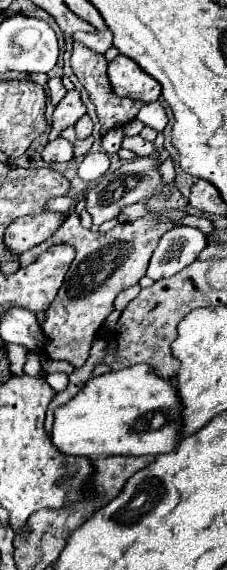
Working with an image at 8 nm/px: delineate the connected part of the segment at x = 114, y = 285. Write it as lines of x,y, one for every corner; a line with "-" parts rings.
165,211
165,213
149,213
145,219
137,219
137,223
117,225
107,233
91,231
81,225
81,219
73,213
65,225
41,245
25,251
21,255
21,265
33,263
41,253
45,253
53,245
71,245
75,247
75,261
65,277
63,287
59,289
57,299
45,311
45,321
41,323
41,331
49,343
43,347
43,355
57,361
69,361
73,367
81,367
89,355
89,347
95,339
97,329
103,325
107,315
113,311
115,297
137,285
141,277
147,273
149,259
157,247
157,239
175,227
175,223
157,223
157,219
181,219
185,217
183,211

